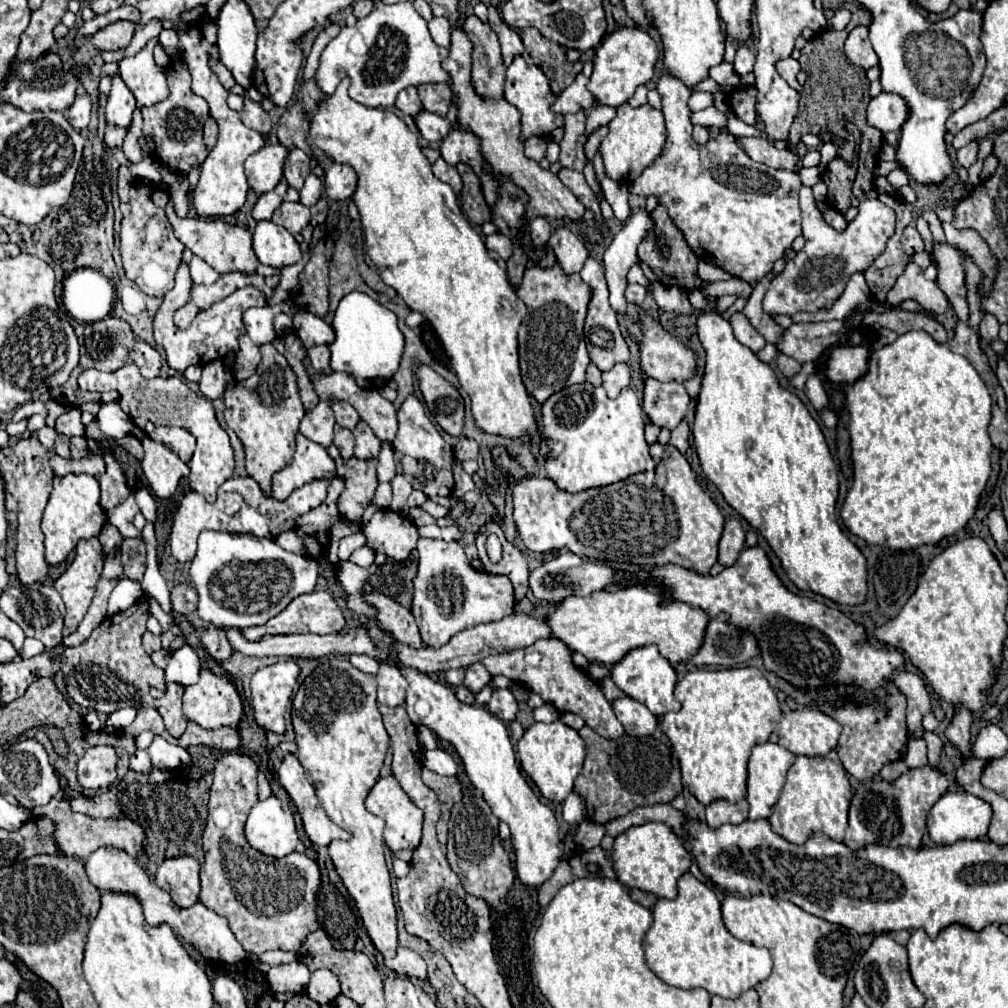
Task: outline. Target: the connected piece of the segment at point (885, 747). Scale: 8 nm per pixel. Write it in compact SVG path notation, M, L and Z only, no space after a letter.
M891 683L889 685L889 699L887 707L891 713L887 715L877 705L843 705L837 709L821 707L827 715L831 715L837 723L841 723L841 739L839 739L839 759L855 779L869 781L873 779L885 763L897 761L903 757L905 739L907 739L907 725L905 725L905 695Z

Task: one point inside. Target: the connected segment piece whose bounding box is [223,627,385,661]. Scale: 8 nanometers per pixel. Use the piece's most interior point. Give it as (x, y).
(306, 645)

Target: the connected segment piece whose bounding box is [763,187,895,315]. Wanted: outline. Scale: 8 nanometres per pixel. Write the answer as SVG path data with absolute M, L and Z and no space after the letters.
M801 187L799 197L801 197L799 201L803 211L805 247L771 281L763 297L763 311L767 315L793 315L799 311L819 311L831 307L833 301L839 299L839 295L843 293L849 277L855 271L869 269L875 257L883 253L889 237L895 231L893 209L889 209L877 199L861 201L859 215L851 223L847 223L843 231L835 231L825 223L821 211L815 209L813 191L809 187Z

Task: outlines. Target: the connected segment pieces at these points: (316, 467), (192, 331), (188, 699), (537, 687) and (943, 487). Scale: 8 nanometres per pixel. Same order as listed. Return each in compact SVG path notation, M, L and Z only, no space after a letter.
M299 433L291 465L273 475L271 495L277 501L285 501L293 489L315 479L331 479L335 475L335 461L329 457L327 449Z
M181 261L177 275L175 275L175 287L163 297L163 303L153 319L153 333L155 333L155 343L161 345L167 353L167 363L169 367L173 367L175 371L183 373L189 365L207 365L209 361L215 359L223 359L229 351L237 351L237 337L245 333L245 325L243 325L243 311L249 307L261 307L267 305L267 297L255 289L255 287L243 287L237 289L235 293L231 293L229 297L213 303L207 309L201 309L195 317L195 321L191 323L189 329L181 331L175 327L173 323L173 313L189 303L189 291L191 291L191 277L189 277L189 267L187 263Z
M203 669L199 681L185 689L183 715L187 717L187 721L193 721L203 729L219 729L219 727L225 727L225 725L237 727L237 723L243 717L243 705L241 705L241 699L239 699L235 685L229 679L217 677L211 671Z
M539 639L525 649L515 649L511 653L489 655L483 665L491 675L505 675L513 683L523 683L531 691L539 693L545 703L551 703L559 713L577 713L583 721L605 739L619 739L623 735L623 725L617 721L611 703L605 699L597 681L593 681L585 671L573 665L571 651L557 639Z
M909 331L909 333L901 335L895 343L885 345L879 351L875 351L869 357L867 373L861 379L857 379L851 385L851 389L847 391L847 409L851 415L849 435L851 435L851 459L853 459L853 485L849 489L849 495L845 497L841 511L839 511L845 527L853 535L865 539L867 543L889 547L895 551L915 549L915 547L929 545L929 543L939 543L943 537L949 537L949 535L957 533L959 529L963 529L967 525L967 521L975 515L979 495L983 493L985 483L987 483L989 473L991 473L991 449L993 449L993 445L991 445L991 439L987 433L991 405L993 405L993 401L989 397L989 391L985 389L985 383L979 377L979 373L973 369L973 365L965 357L953 353L949 347L939 345L925 331Z

